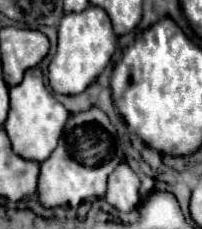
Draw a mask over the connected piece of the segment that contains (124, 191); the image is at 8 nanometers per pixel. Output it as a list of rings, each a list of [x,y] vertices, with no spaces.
[[[122,162],[110,176],[108,176],[108,192],[106,202],[118,208],[120,212],[130,212],[140,204],[140,180],[134,170]]]

